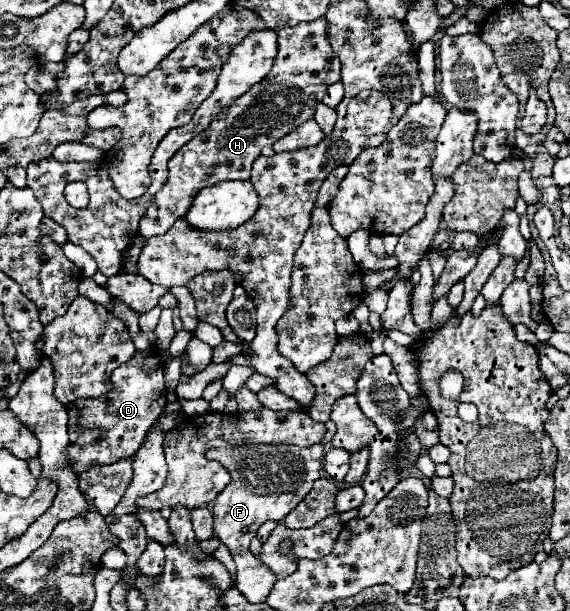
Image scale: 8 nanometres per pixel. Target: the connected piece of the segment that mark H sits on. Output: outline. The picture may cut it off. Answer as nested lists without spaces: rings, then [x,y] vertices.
[[[325,16],[313,22],[301,22],[293,28],[283,28],[279,32],[279,50],[269,76],[239,96],[225,112],[219,112],[207,130],[199,132],[169,160],[169,178],[141,218],[139,234],[143,238],[165,234],[177,218],[187,214],[191,200],[205,186],[221,180],[247,180],[251,164],[261,150],[273,146],[299,124],[311,120],[325,90],[339,80],[341,64],[327,40]]]

